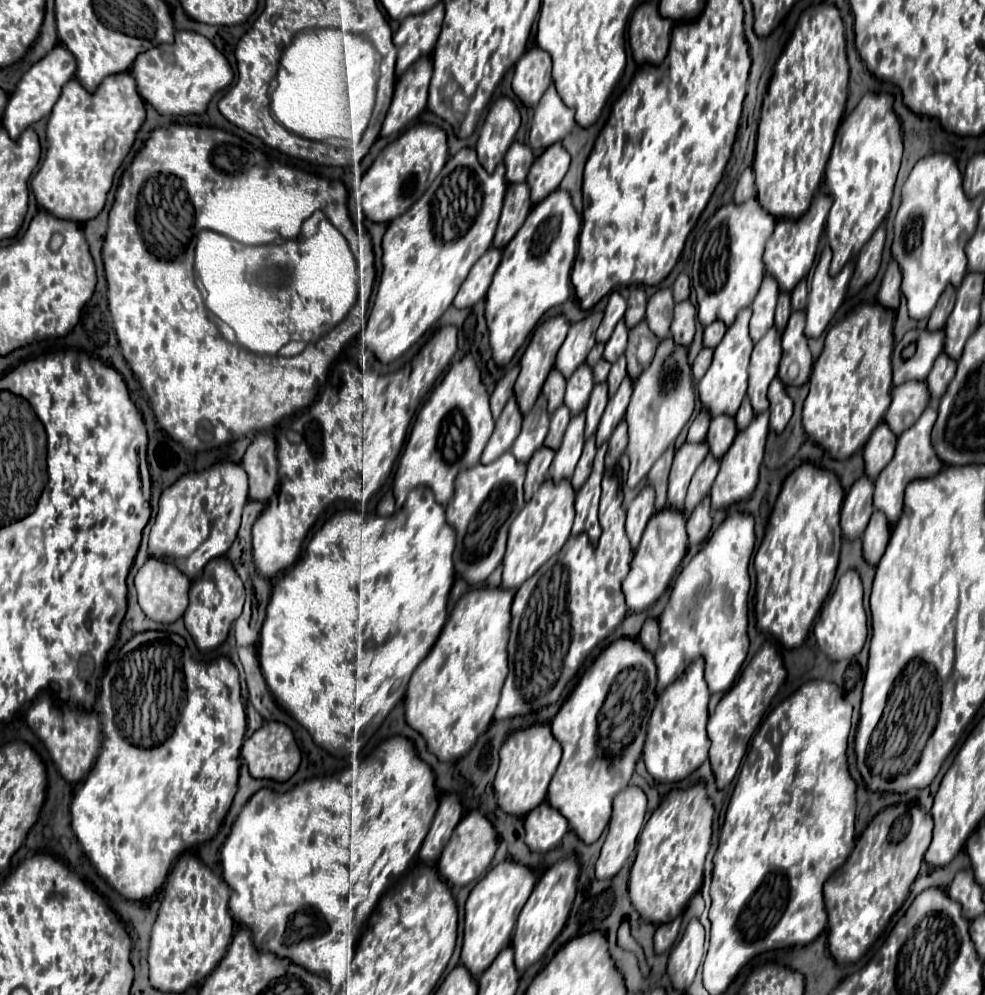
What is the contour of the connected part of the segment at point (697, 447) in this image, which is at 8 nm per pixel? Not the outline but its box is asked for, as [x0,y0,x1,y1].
[668,443,708,511]

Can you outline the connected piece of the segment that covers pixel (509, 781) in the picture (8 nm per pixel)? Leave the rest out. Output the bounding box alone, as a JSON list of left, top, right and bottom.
[494,725,562,817]

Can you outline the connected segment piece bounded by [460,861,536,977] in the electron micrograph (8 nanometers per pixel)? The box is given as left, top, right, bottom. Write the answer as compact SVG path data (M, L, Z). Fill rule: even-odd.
M504 861L496 865L478 885L472 889L468 901L466 901L466 923L464 923L464 945L460 963L472 973L472 977L482 975L496 955L510 945L510 935L516 925L516 919L528 901L532 889L534 889L536 877L534 873L514 861Z

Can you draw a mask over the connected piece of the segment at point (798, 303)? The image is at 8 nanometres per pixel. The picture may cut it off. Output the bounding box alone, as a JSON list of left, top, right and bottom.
[790,279,808,311]

